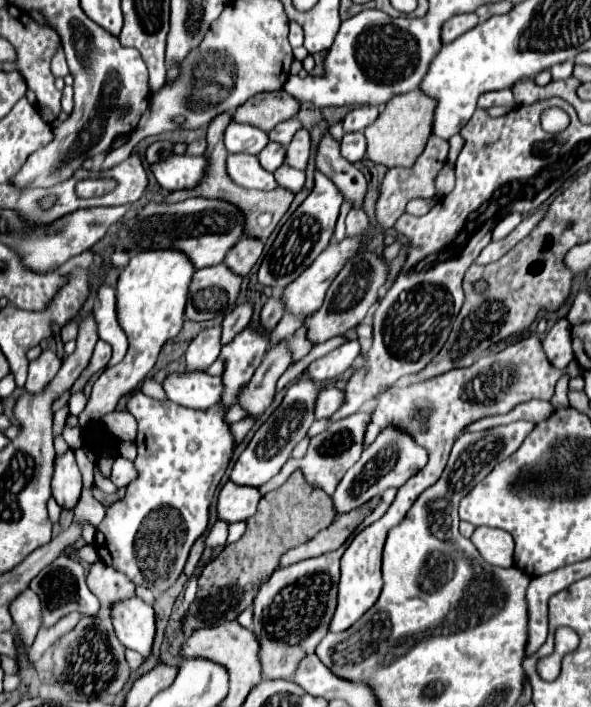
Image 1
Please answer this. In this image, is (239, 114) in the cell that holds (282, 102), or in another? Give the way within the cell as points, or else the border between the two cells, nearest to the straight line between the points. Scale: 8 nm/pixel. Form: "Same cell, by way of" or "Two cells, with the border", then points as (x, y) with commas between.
Same cell, by way of (261, 108)

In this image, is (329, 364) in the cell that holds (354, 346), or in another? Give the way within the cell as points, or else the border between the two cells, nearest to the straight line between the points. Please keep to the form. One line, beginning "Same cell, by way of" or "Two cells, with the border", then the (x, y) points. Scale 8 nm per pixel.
Same cell, by way of (341, 359)

